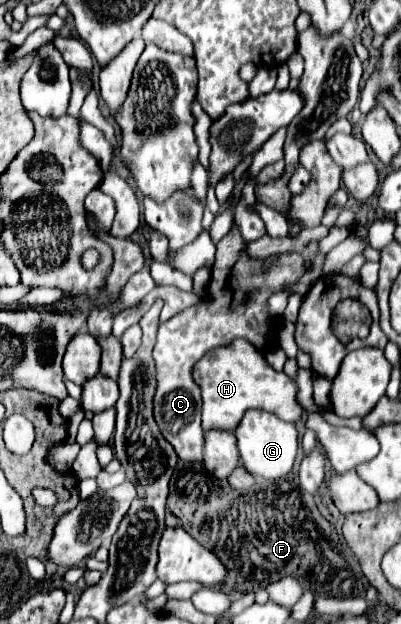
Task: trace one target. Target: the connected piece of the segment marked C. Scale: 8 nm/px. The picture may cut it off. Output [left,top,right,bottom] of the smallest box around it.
[153,224,305,462]

